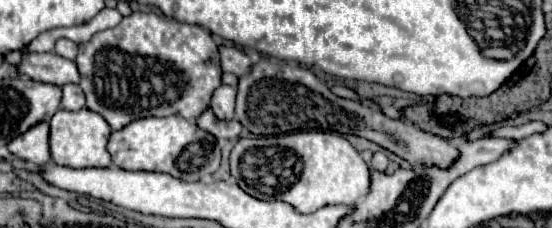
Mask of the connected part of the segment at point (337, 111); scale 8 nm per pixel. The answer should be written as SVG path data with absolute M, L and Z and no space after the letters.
M261 60L259 64L253 64L247 76L239 78L237 90L239 94L235 114L239 122L255 136L279 136L297 130L329 130L339 134L355 134L377 142L379 146L411 162L411 166L439 164L441 168L447 168L447 164L451 164L451 160L455 160L457 156L457 150L439 136L423 132L411 124L405 124L403 120L391 120L383 112L363 106L355 100L335 96L311 70L305 68L293 68L285 62L271 64L269 60Z

